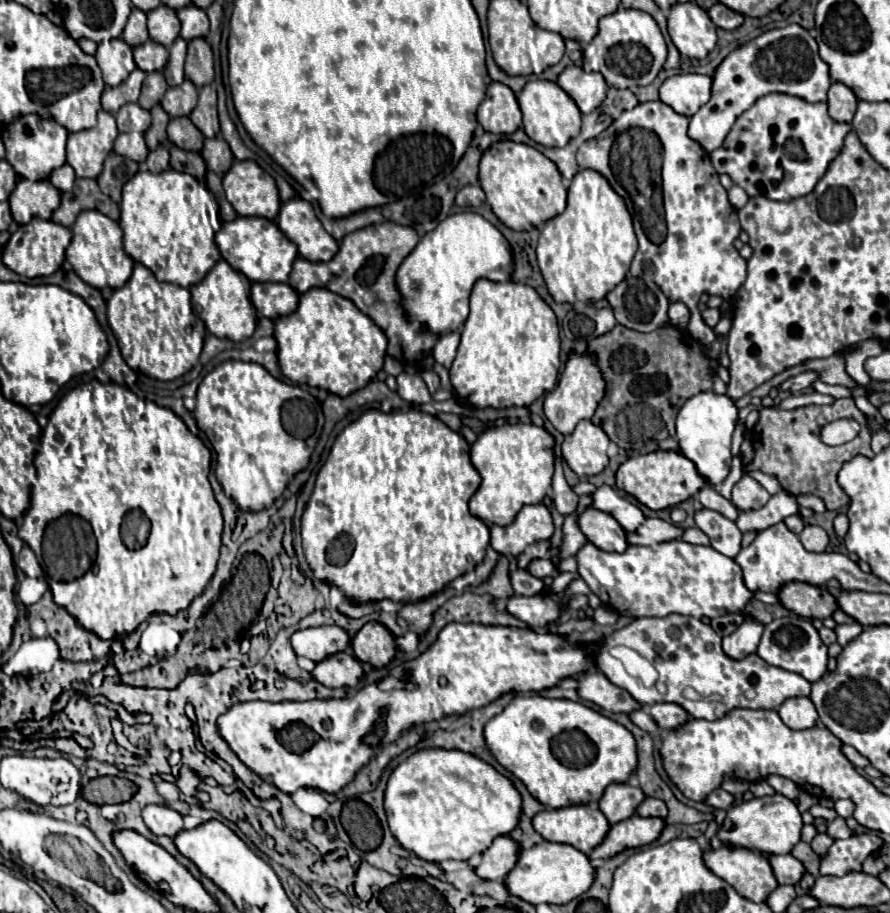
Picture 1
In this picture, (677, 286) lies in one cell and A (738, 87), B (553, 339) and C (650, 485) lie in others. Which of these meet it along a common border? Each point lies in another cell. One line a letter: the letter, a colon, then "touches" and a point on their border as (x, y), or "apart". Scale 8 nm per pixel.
A: touches (694, 138)
B: apart
C: apart

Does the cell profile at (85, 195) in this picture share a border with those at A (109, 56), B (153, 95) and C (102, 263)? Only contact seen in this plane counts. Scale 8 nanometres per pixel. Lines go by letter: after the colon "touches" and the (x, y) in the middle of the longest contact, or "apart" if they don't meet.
A: apart
B: apart
C: touches (94, 209)

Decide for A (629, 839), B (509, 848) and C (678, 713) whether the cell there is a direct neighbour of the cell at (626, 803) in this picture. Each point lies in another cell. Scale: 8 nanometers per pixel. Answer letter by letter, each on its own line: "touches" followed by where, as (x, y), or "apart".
A: touches (623, 819)
B: apart
C: apart

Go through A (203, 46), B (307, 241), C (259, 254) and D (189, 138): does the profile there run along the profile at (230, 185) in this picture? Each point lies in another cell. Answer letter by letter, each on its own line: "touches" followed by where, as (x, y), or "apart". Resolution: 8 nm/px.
A: apart
B: touches (278, 212)
C: touches (257, 215)
D: apart

